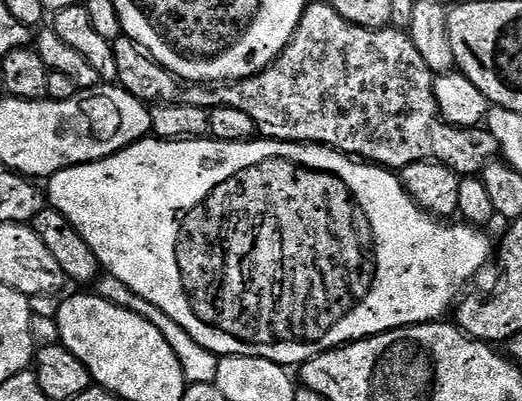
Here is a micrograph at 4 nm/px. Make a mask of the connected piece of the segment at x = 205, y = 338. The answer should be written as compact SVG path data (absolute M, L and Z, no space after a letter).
M145 138L123 148L121 152L107 156L105 160L72 164L47 177L46 200L51 207L70 218L70 226L74 226L74 230L86 238L90 250L94 250L101 269L107 275L118 278L118 282L126 282L134 294L146 298L153 308L174 318L174 322L178 322L178 326L182 326L182 330L186 330L186 334L190 334L198 346L206 346L206 350L218 357L257 356L285 366L299 366L331 348L339 348L341 344L364 340L395 328L439 321L443 317L440 315L461 299L465 289L475 281L477 274L488 267L494 256L494 240L492 244L491 238L484 233L487 231L467 222L445 222L431 212L425 212L412 199L412 195L404 188L403 179L395 171L382 168L379 164L361 162L322 144L295 144L289 140L267 138L242 142L222 142L211 138Z

